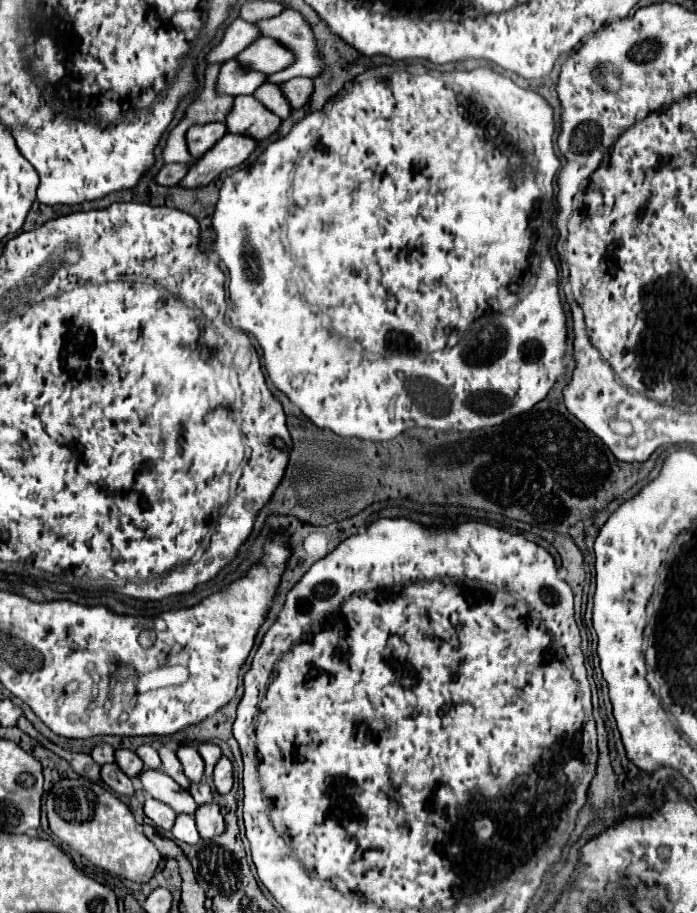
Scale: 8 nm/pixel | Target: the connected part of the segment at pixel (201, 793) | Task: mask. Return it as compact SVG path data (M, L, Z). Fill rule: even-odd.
M204 779L200 781L200 783L190 783L190 795L194 797L194 801L198 803L198 805L202 805L202 803L210 803L212 801L212 791L210 791L210 785L208 783L204 783Z

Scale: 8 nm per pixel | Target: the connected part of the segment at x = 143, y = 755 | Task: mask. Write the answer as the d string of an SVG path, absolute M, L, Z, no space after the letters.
M142 745L142 747L138 747L136 749L136 755L144 761L144 765L146 767L162 767L162 763L160 763L160 757L158 757L158 751L152 747L152 745Z

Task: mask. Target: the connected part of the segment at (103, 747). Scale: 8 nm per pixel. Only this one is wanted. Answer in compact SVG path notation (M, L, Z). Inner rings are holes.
M98 743L92 751L90 751L90 757L98 763L98 765L104 765L104 763L114 763L114 747L108 745L108 743Z

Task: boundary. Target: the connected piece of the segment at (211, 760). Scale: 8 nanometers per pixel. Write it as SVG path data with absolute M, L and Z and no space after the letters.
M198 743L198 753L202 755L202 759L206 763L204 775L206 775L206 779L210 779L212 777L212 771L214 771L214 765L220 759L222 751L220 751L220 747L216 743Z

